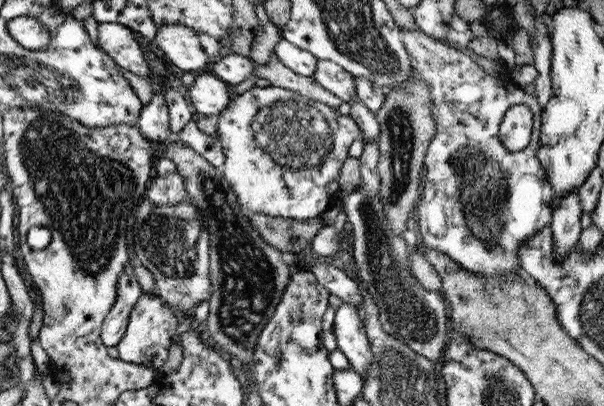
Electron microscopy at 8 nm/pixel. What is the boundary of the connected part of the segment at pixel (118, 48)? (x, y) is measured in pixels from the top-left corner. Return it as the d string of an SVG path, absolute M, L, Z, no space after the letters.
M116 22L98 23L99 46L108 53L121 68L148 78L149 65L141 52L137 34L124 24Z

